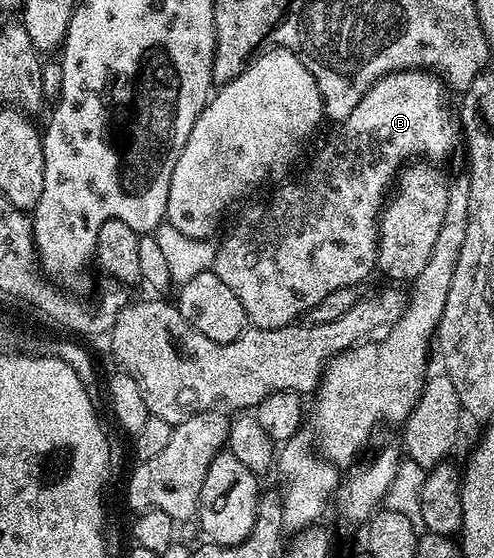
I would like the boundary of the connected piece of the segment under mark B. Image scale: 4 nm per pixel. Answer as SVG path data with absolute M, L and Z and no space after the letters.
M415 68L412 70L394 70L390 74L385 74L380 80L370 83L368 92L360 100L360 104L352 109L352 114L346 119L339 121L334 131L326 138L326 143L318 150L319 162L314 162L295 182L286 182L283 186L278 186L270 194L267 202L258 202L226 235L223 236L222 242L217 243L218 251L214 257L214 265L212 267L216 276L220 276L220 280L224 280L224 284L228 284L228 288L232 288L232 292L236 292L240 304L244 304L244 312L246 313L249 325L259 330L271 330L272 328L280 328L281 326L289 326L297 323L298 318L305 315L316 304L320 304L320 300L324 300L324 296L328 296L328 292L336 292L336 288L341 286L355 287L358 282L368 277L370 269L375 269L378 260L378 220L382 216L382 207L386 205L386 199L391 193L392 187L398 177L398 171L403 165L411 160L426 159L439 160L438 158L446 158L454 150L458 138L460 142L460 122L450 111L450 94L447 83L443 81L437 73L431 72L426 68Z

